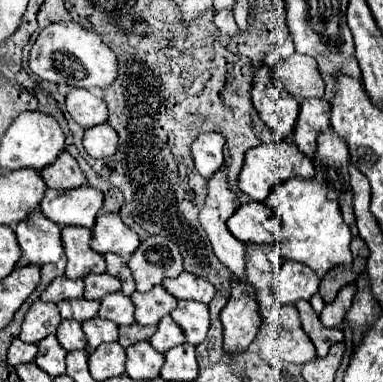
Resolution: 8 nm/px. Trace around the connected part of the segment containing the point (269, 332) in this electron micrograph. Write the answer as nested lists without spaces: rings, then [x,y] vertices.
[[[281,306],[281,316],[277,318],[277,328],[259,328],[255,343],[259,344],[261,357],[268,364],[276,363],[276,356],[285,362],[307,364],[317,358],[313,342],[301,332],[301,324],[297,320],[297,310],[289,306]]]

